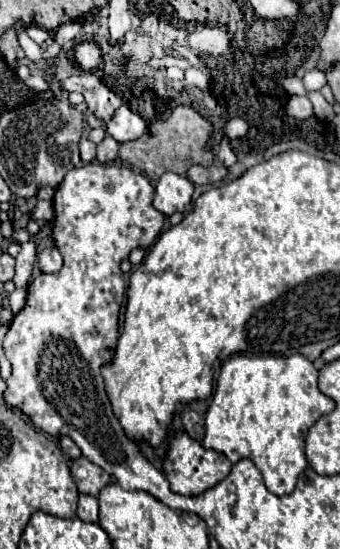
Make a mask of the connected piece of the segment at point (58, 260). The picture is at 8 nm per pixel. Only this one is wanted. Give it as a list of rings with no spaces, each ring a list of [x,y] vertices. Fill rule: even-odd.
[[[46,247],[38,253],[38,267],[42,273],[56,273],[62,267],[62,255],[56,247]]]

